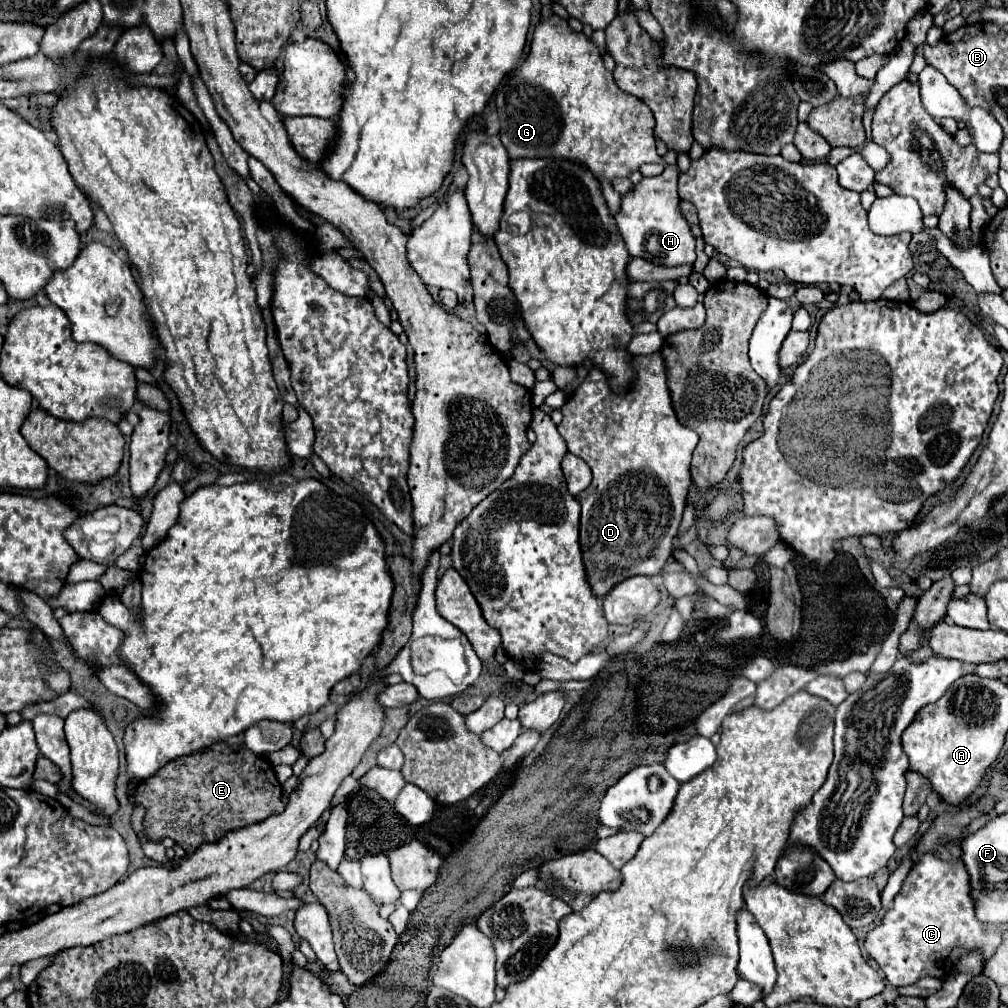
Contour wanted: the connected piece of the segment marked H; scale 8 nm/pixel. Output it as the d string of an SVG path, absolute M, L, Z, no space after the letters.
M668 166L660 176L642 178L622 196L620 210L616 214L618 230L632 256L650 260L658 266L680 266L694 264L696 260L696 238L692 236L690 224L680 212L678 196L678 166Z

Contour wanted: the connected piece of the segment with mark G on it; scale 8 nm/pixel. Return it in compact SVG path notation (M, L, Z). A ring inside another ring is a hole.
M552 14L550 18L542 20L536 24L536 30L532 34L532 42L530 42L530 52L526 56L526 60L516 66L512 72L508 72L508 78L504 78L504 82L498 86L496 90L496 108L498 108L498 118L500 118L500 140L504 142L510 158L536 158L536 156L546 156L546 158L568 158L568 160L574 160L574 162L580 162L580 164L586 164L594 176L606 176L606 178L616 178L616 176L630 176L634 170L640 168L640 164L644 163L659 163L664 166L663 159L656 154L656 146L654 146L654 116L650 112L650 108L638 100L636 96L630 96L630 94L624 94L616 84L614 84L614 78L612 78L612 72L608 72L604 68L604 62L602 62L602 56L596 48L596 44L584 36L584 32L574 32L568 24L568 20Z

